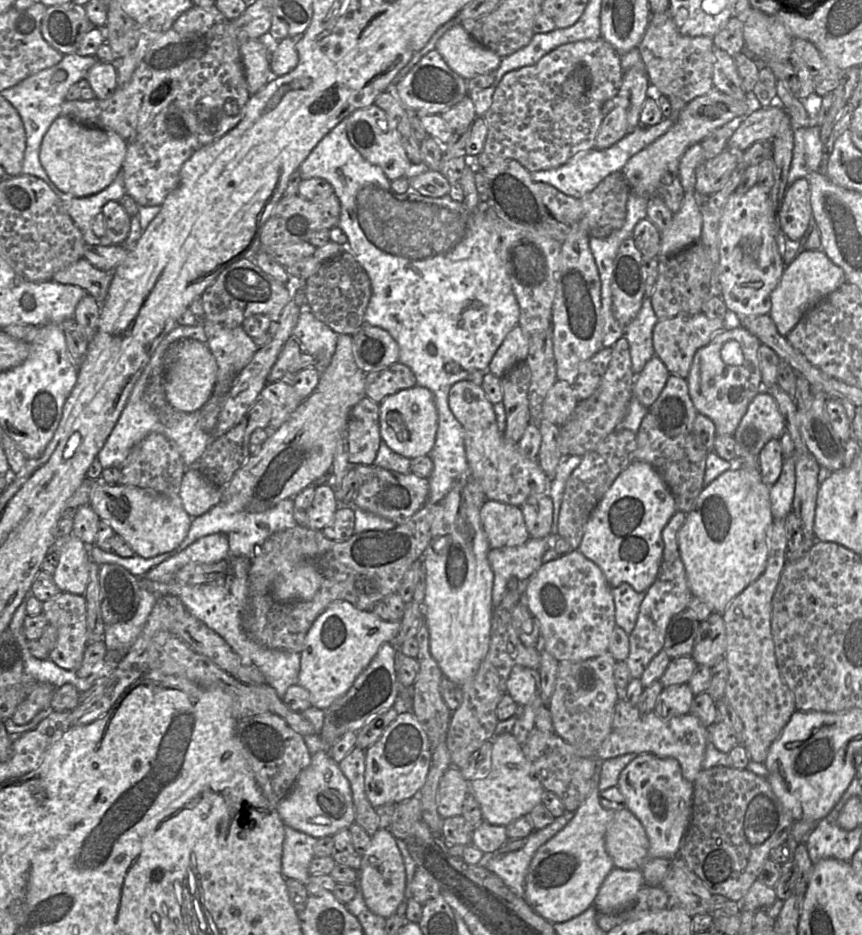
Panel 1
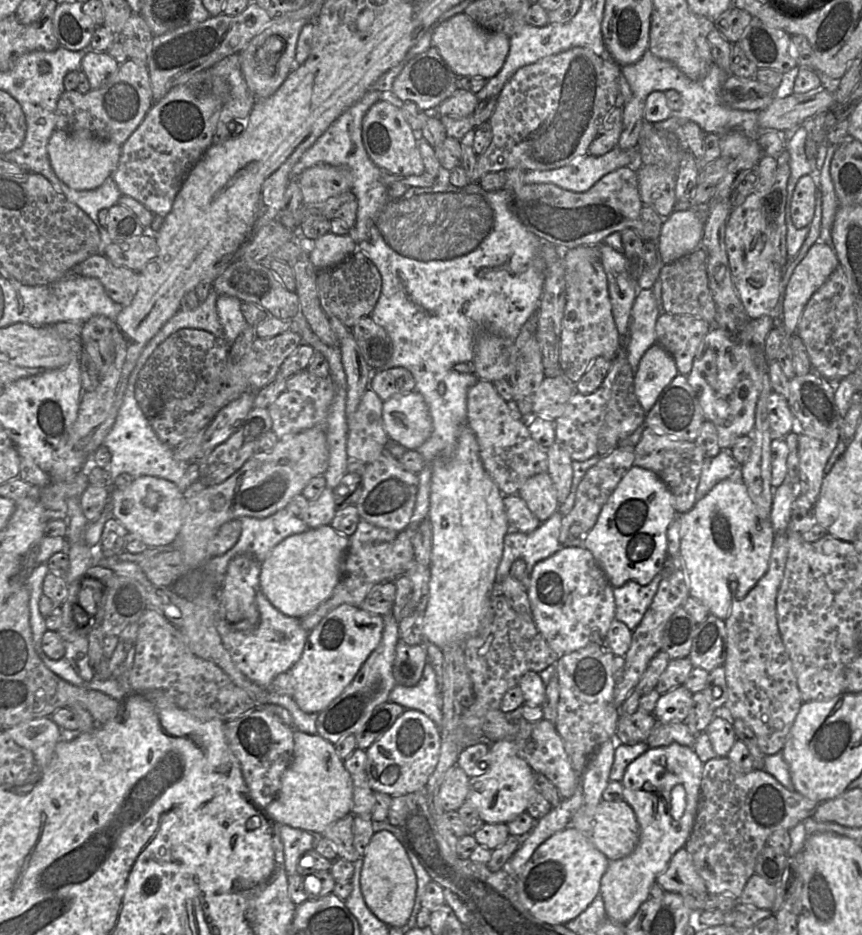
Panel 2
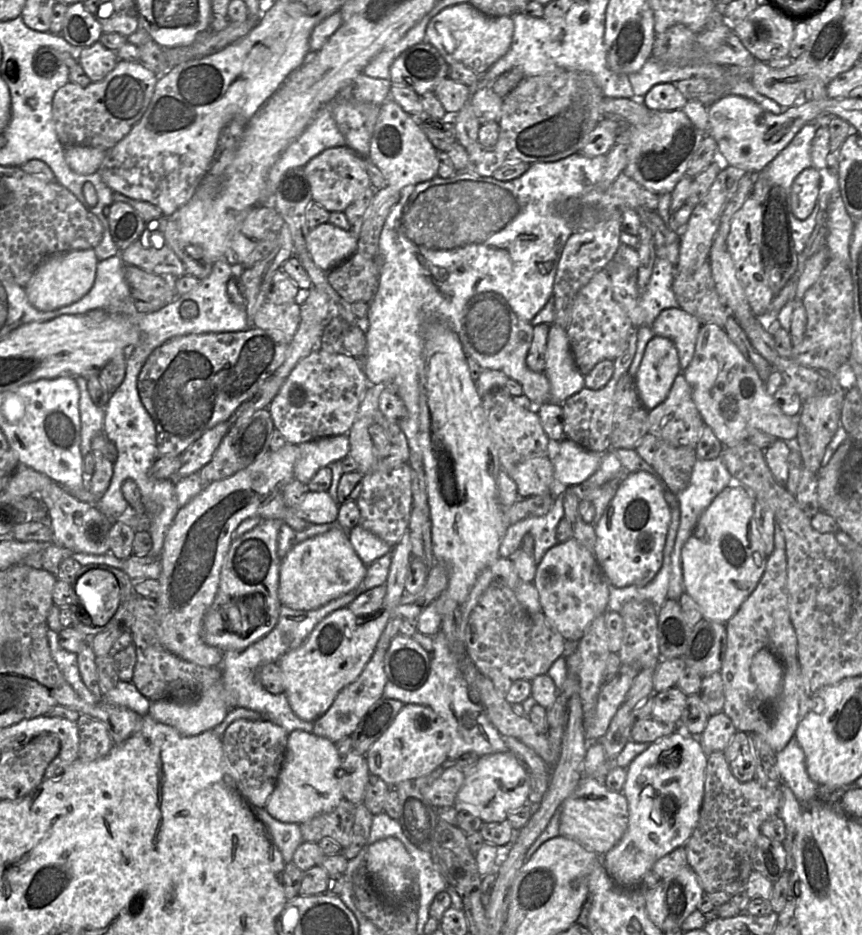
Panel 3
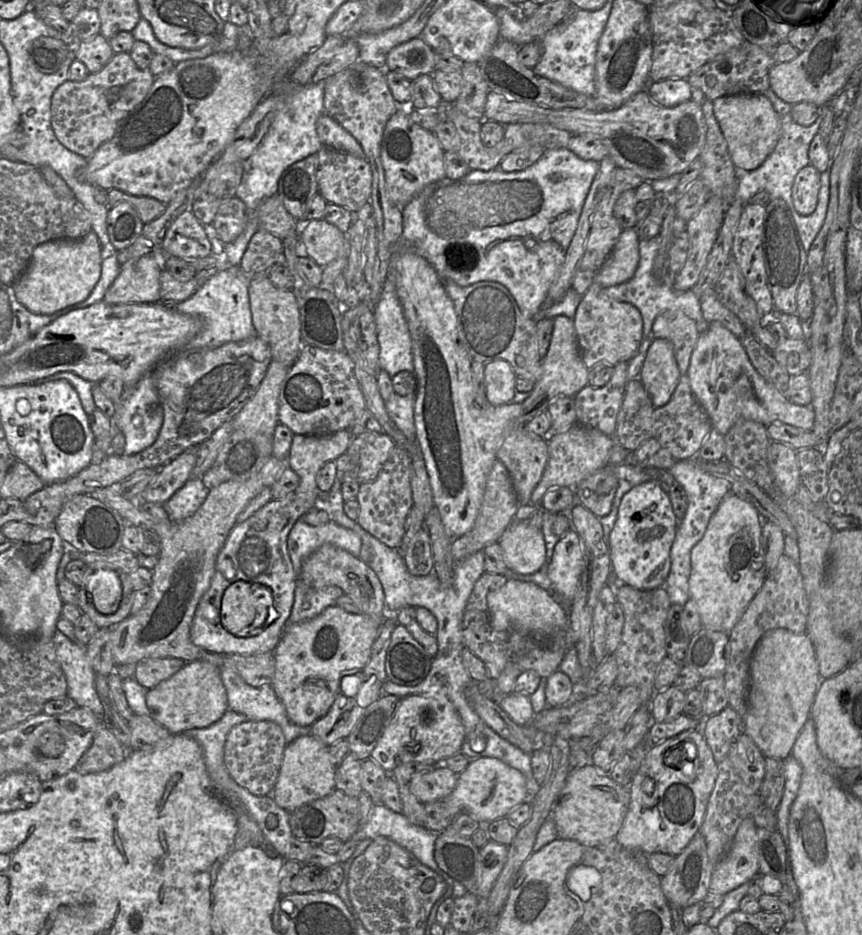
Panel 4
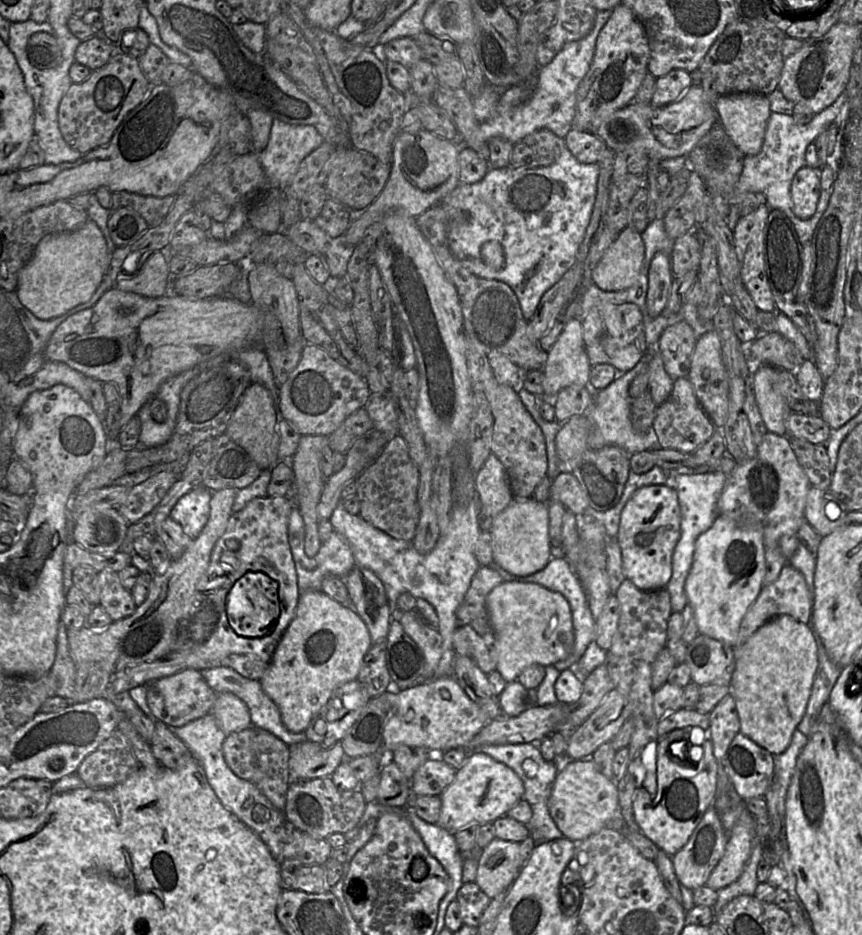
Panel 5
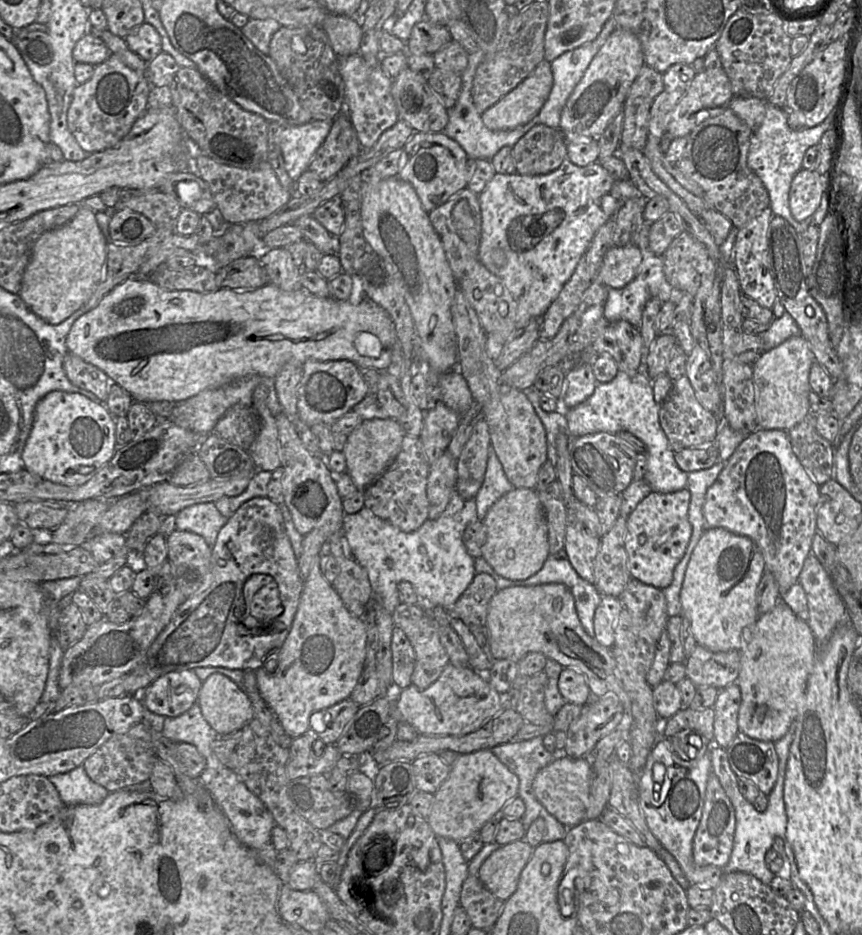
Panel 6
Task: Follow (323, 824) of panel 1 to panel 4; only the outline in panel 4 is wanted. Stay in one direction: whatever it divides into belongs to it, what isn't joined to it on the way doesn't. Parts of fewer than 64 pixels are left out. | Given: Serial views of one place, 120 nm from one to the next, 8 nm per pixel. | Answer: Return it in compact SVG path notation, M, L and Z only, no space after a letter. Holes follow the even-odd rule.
M309 734L286 745L280 772L271 792L275 803L288 812L330 794L335 787L337 765L332 762L329 746Z

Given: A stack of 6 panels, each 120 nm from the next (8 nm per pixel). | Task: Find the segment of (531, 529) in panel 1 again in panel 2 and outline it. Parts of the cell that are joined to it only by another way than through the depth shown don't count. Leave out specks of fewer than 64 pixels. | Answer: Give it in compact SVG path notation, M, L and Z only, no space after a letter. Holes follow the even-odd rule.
M547 472L536 474L527 479L517 495L539 521L545 522L558 511L559 502L551 478Z

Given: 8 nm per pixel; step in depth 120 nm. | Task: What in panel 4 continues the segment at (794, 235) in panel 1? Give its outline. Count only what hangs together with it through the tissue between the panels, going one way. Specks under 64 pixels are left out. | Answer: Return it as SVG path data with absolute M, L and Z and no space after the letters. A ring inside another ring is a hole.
M812 165L803 167L795 177L792 186L792 201L802 216L812 214L818 203L821 173Z

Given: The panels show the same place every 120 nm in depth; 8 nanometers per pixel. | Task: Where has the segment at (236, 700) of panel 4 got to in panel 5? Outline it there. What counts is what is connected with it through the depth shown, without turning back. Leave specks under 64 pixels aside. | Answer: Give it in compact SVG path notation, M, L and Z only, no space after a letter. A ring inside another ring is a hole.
M229 667L200 671L206 683L216 692L231 692L248 707L251 723L275 735L288 746L304 741L305 732L294 733L283 724L280 711L264 692L259 680L246 678Z

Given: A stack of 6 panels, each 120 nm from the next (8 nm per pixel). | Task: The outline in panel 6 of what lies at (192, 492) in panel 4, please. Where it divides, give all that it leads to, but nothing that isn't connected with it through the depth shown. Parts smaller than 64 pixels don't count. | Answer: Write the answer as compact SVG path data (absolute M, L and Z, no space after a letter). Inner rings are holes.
M214 502L188 506L175 515L176 529L200 535L211 547L229 518L223 516Z

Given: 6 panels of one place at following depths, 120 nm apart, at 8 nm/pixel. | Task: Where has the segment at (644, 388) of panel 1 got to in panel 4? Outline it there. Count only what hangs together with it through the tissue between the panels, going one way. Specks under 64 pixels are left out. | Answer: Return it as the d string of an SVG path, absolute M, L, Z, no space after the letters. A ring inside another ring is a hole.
M654 338L647 351L639 379L655 408L668 403L680 376L673 344L666 339Z

